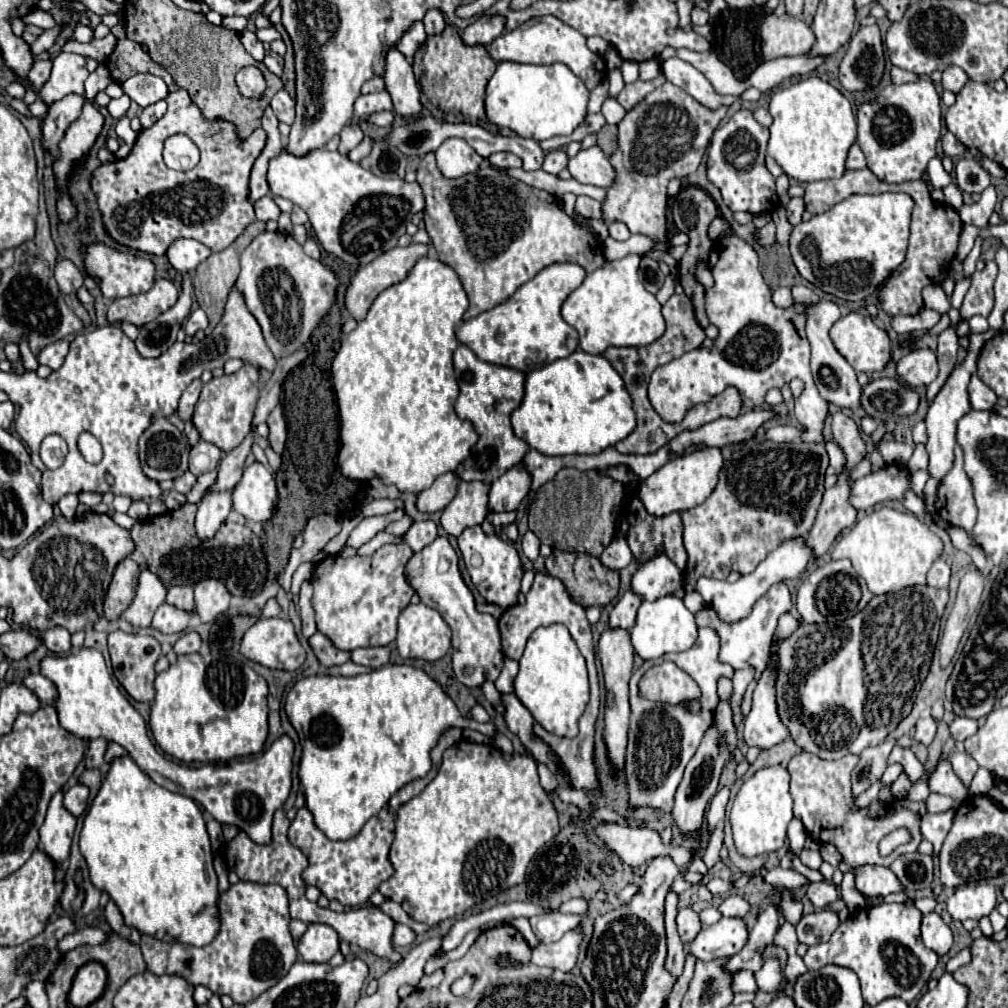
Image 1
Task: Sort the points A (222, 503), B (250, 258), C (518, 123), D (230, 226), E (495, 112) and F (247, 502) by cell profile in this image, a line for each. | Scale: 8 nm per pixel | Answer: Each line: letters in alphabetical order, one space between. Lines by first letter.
A
B
C E
D
F

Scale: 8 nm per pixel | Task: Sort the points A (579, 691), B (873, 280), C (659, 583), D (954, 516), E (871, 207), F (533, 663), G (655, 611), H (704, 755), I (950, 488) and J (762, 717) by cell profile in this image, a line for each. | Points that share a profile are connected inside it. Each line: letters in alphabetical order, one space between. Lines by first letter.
A F
B E
C
D I
G
H
J

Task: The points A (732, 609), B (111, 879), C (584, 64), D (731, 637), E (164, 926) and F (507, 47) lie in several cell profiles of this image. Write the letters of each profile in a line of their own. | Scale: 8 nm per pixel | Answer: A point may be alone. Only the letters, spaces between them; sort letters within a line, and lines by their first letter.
A
B E
C F
D

